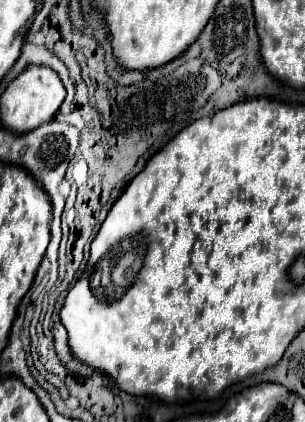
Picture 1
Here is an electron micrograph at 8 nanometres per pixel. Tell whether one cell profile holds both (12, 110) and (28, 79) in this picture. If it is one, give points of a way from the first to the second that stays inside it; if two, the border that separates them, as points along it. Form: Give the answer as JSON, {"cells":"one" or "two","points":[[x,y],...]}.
{"cells":"one","points":[[11,109]]}

